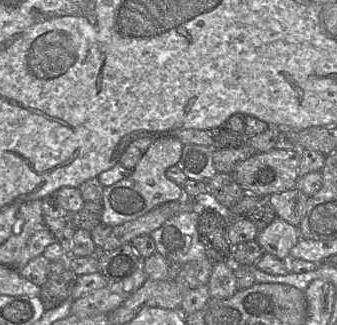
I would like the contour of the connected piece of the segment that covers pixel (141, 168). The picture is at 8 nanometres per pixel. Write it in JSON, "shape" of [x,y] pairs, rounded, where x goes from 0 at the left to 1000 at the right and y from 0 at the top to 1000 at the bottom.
{"shape":[[[522,418],[466,428],[439,452],[380,545],[309,575],[300,686],[341,698],[401,677],[487,625],[540,612],[549,603],[543,578],[493,545],[493,523],[531,495],[540,455]]]}

